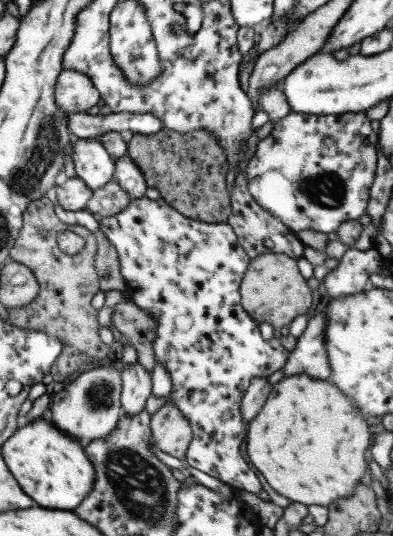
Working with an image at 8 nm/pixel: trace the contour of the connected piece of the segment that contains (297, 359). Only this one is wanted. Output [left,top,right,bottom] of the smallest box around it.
[284,313,330,379]

